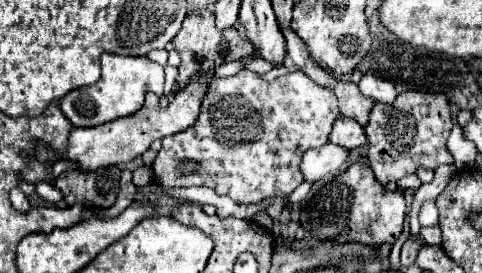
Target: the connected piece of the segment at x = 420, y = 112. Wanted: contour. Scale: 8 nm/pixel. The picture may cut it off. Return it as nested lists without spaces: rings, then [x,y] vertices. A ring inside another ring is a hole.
[[[406,91],[396,97],[392,105],[374,105],[370,123],[366,127],[368,137],[368,161],[378,183],[386,185],[400,181],[414,173],[418,167],[436,169],[438,165],[450,165],[452,157],[446,149],[446,139],[452,129],[450,101],[444,93]]]

